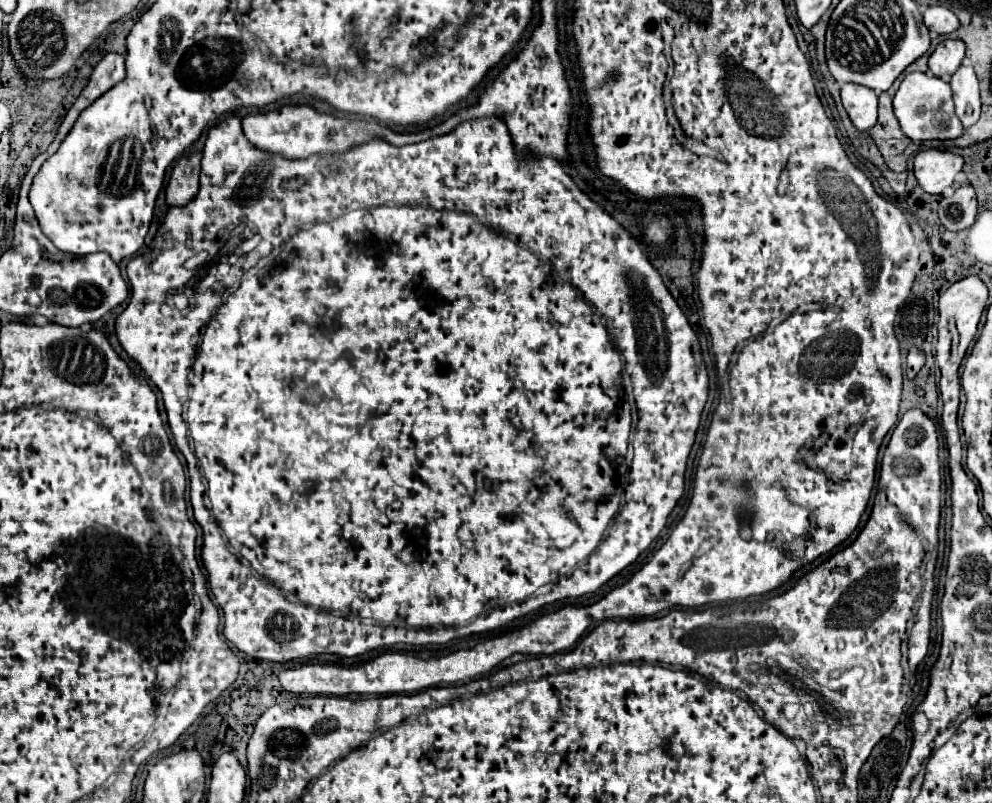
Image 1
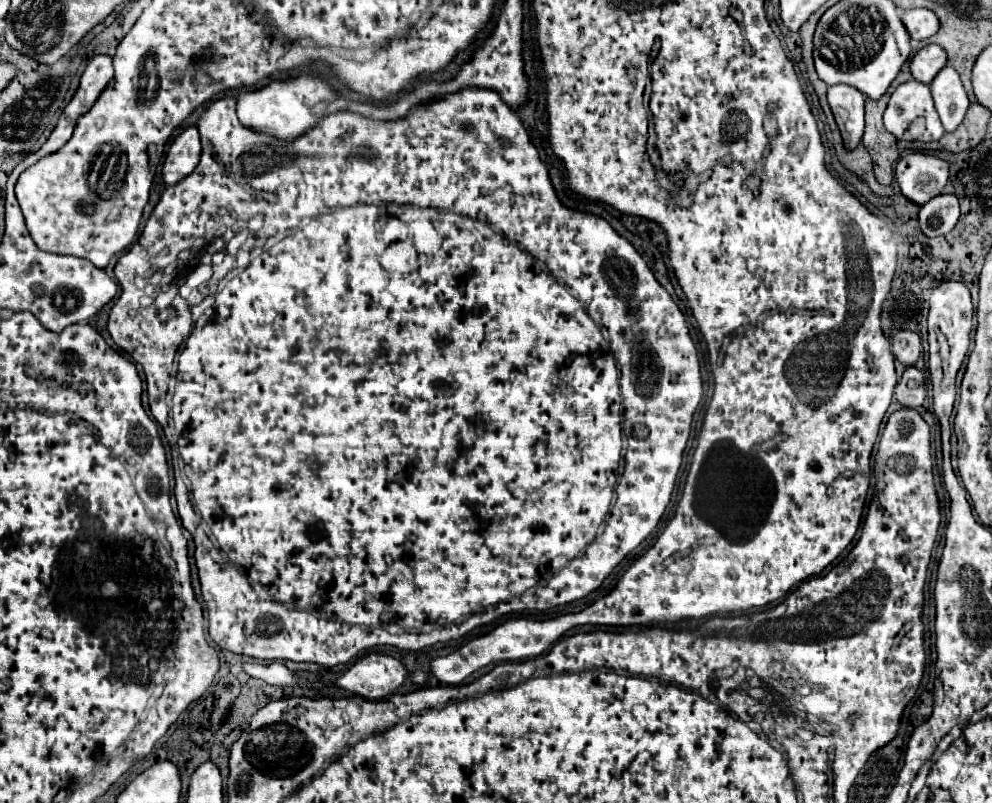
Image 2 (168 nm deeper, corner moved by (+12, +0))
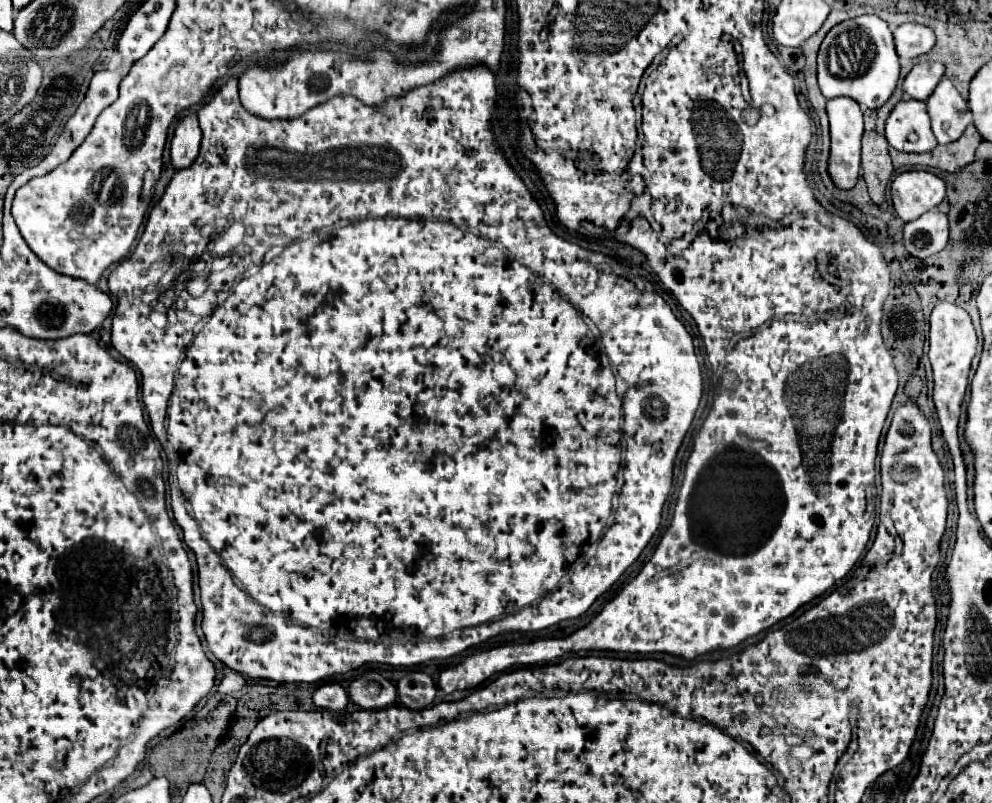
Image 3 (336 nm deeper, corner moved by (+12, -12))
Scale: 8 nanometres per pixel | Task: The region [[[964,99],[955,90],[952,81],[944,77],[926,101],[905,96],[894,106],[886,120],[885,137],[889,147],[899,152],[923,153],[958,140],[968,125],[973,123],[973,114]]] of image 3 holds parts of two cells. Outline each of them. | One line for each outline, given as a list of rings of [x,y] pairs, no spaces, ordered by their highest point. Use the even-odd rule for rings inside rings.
[[[944,77],[926,99],[932,133],[939,145],[958,140],[968,125],[973,123],[973,114],[964,99],[958,90],[955,90],[952,81]]]
[[[905,96],[891,110],[885,125],[889,147],[899,152],[923,153],[939,146],[932,133],[926,101]]]

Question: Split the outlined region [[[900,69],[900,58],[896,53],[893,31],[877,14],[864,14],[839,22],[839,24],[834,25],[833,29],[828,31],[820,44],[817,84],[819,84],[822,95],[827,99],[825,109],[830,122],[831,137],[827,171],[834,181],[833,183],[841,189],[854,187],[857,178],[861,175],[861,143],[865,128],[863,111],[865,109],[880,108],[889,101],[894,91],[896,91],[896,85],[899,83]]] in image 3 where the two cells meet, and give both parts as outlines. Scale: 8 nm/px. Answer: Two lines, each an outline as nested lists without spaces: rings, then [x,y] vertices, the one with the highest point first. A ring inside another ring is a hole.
[[[864,14],[843,20],[828,31],[818,52],[817,84],[827,101],[847,97],[863,110],[877,109],[896,91],[900,69],[893,31],[877,14]]]
[[[837,97],[827,101],[825,106],[828,113],[830,124],[831,147],[828,161],[828,173],[841,189],[849,189],[854,187],[857,178],[861,175],[861,143],[865,122],[863,121],[863,109],[854,99],[847,97]]]

